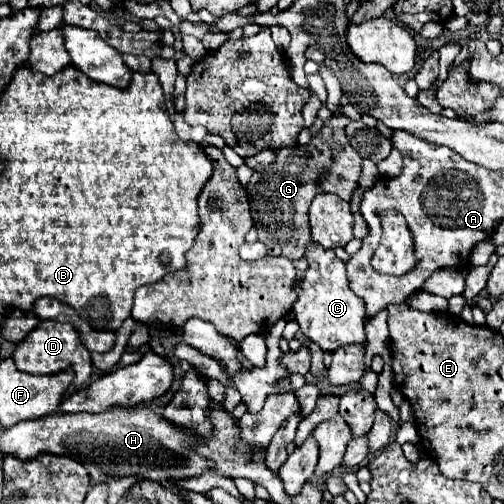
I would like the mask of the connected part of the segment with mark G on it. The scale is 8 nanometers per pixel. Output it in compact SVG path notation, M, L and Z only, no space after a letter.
M338 108L330 120L324 122L322 130L312 136L308 146L282 148L276 152L274 166L268 166L262 172L254 172L246 194L250 200L250 214L256 228L282 226L292 232L258 232L258 240L266 246L270 256L284 256L288 260L304 258L306 244L310 244L310 226L308 226L308 208L316 194L332 192L342 200L350 200L358 188L358 178L362 172L362 156L350 146L344 126L350 120Z

